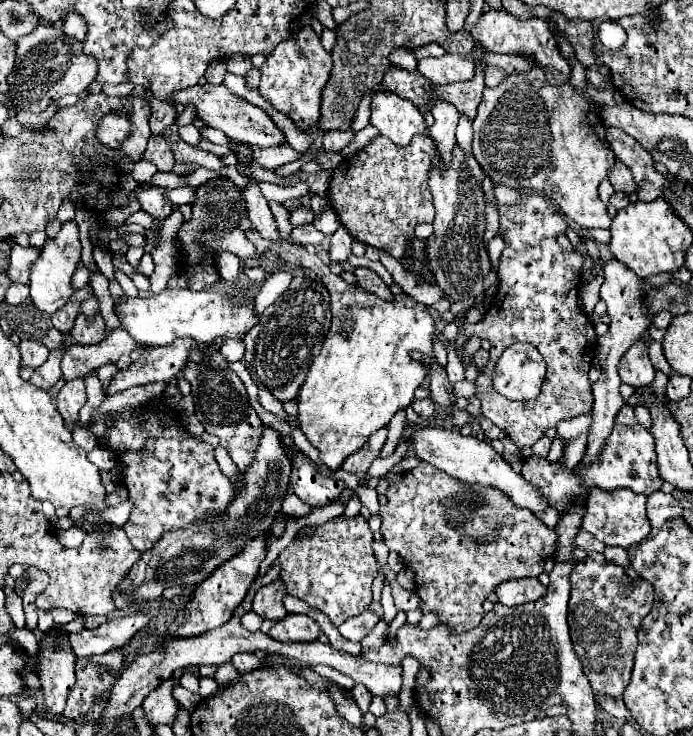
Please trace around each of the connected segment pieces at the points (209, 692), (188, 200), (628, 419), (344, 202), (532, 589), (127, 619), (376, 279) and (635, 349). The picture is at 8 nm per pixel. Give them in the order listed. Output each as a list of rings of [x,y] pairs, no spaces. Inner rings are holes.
[[[200,678],[200,692],[198,692],[198,694],[200,694],[202,698],[214,696],[216,690],[218,690],[218,684],[216,684],[214,678]]]
[[[176,188],[168,192],[172,204],[192,204],[194,202],[194,188]]]
[[[628,404],[622,406],[622,410],[620,410],[618,416],[616,416],[616,424],[626,424],[626,426],[634,426],[634,424],[638,424],[632,406],[628,406]]]
[[[428,132],[412,138],[408,146],[396,146],[388,138],[376,136],[358,154],[344,158],[332,170],[330,206],[354,240],[380,248],[394,258],[408,252],[414,228],[422,222],[434,222],[432,196],[426,184],[432,154],[434,144]]]
[[[520,578],[520,580],[508,580],[502,582],[496,588],[496,596],[500,604],[506,606],[518,606],[526,602],[536,602],[546,594],[546,586],[540,584],[538,578]]]
[[[132,612],[114,620],[100,624],[94,630],[82,630],[80,634],[70,634],[72,650],[78,658],[86,658],[92,654],[104,654],[108,650],[122,648],[130,642],[130,638],[142,630],[150,618],[144,612]]]
[[[360,266],[360,268],[354,268],[354,276],[356,276],[356,282],[362,290],[366,290],[370,294],[376,294],[378,298],[386,298],[386,300],[392,298],[392,292],[388,290],[384,280],[376,272]]]
[[[636,342],[628,348],[628,352],[622,356],[620,364],[618,364],[618,374],[622,378],[624,384],[632,386],[632,388],[640,388],[646,386],[654,380],[654,366],[648,358],[648,350],[642,342]]]

